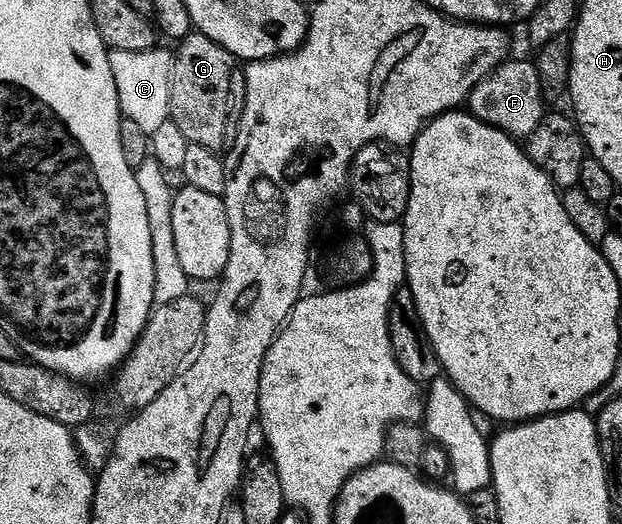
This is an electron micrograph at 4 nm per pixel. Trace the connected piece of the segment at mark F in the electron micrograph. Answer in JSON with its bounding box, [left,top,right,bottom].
[465,61,545,138]

